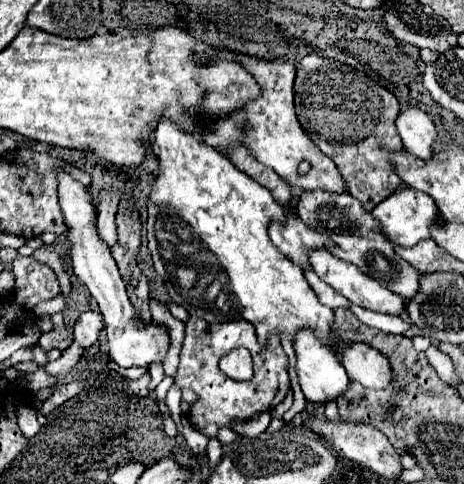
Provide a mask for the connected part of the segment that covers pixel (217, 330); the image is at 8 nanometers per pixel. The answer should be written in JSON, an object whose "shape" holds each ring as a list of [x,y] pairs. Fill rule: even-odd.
{"shape":[[[190,318],[186,322],[186,338],[182,342],[180,352],[180,366],[174,382],[180,388],[192,388],[198,396],[196,402],[190,404],[188,420],[190,424],[202,432],[206,438],[216,438],[218,430],[228,426],[232,428],[236,422],[246,422],[254,414],[268,412],[276,408],[290,392],[290,378],[288,378],[288,356],[282,350],[278,338],[268,342],[268,348],[262,348],[254,326],[250,322],[224,322],[224,324],[208,324],[200,318]],[[244,346],[250,350],[254,358],[254,376],[250,382],[238,382],[218,368],[218,362],[230,350]]]}

